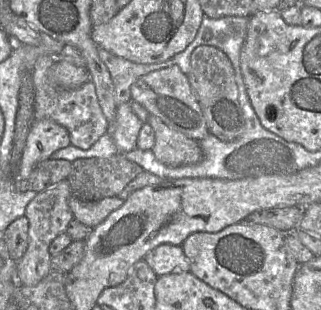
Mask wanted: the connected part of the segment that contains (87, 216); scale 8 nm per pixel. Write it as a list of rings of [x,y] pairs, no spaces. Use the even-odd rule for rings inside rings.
[[[72,195],[68,201],[74,220],[90,228],[98,226],[122,204],[122,200],[117,196],[104,198],[99,201],[84,201]]]

